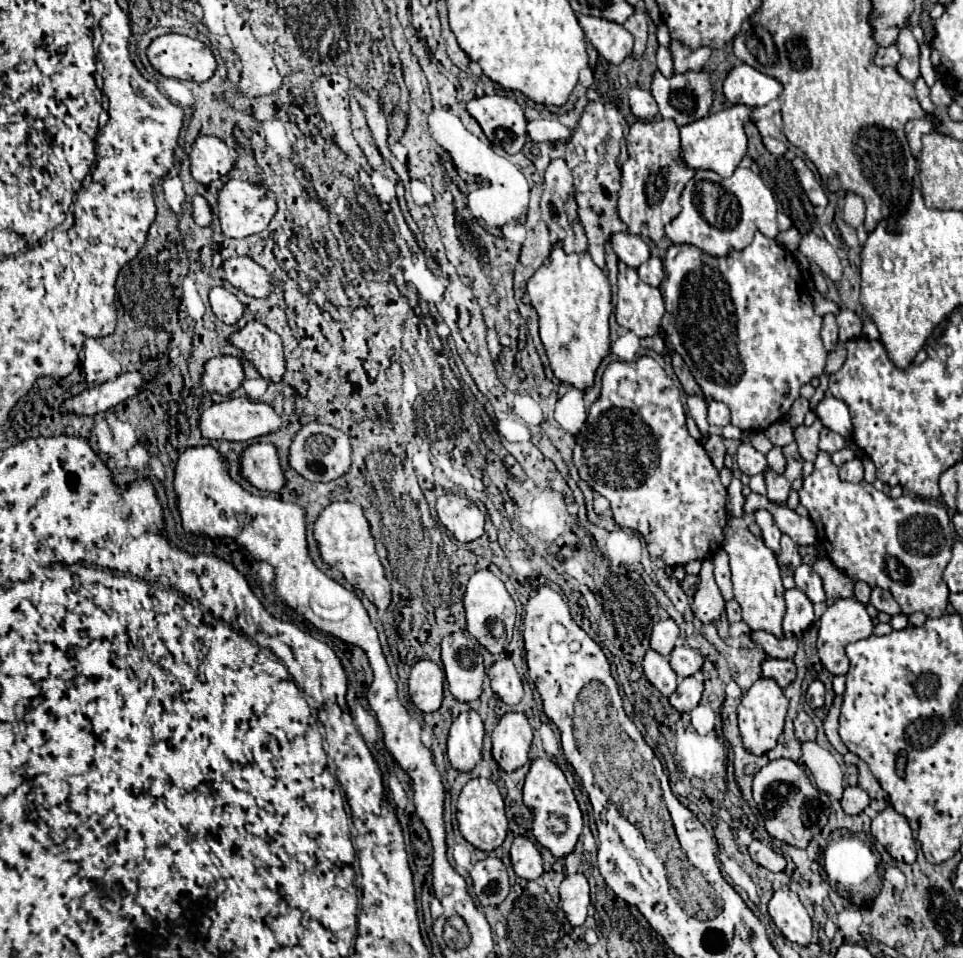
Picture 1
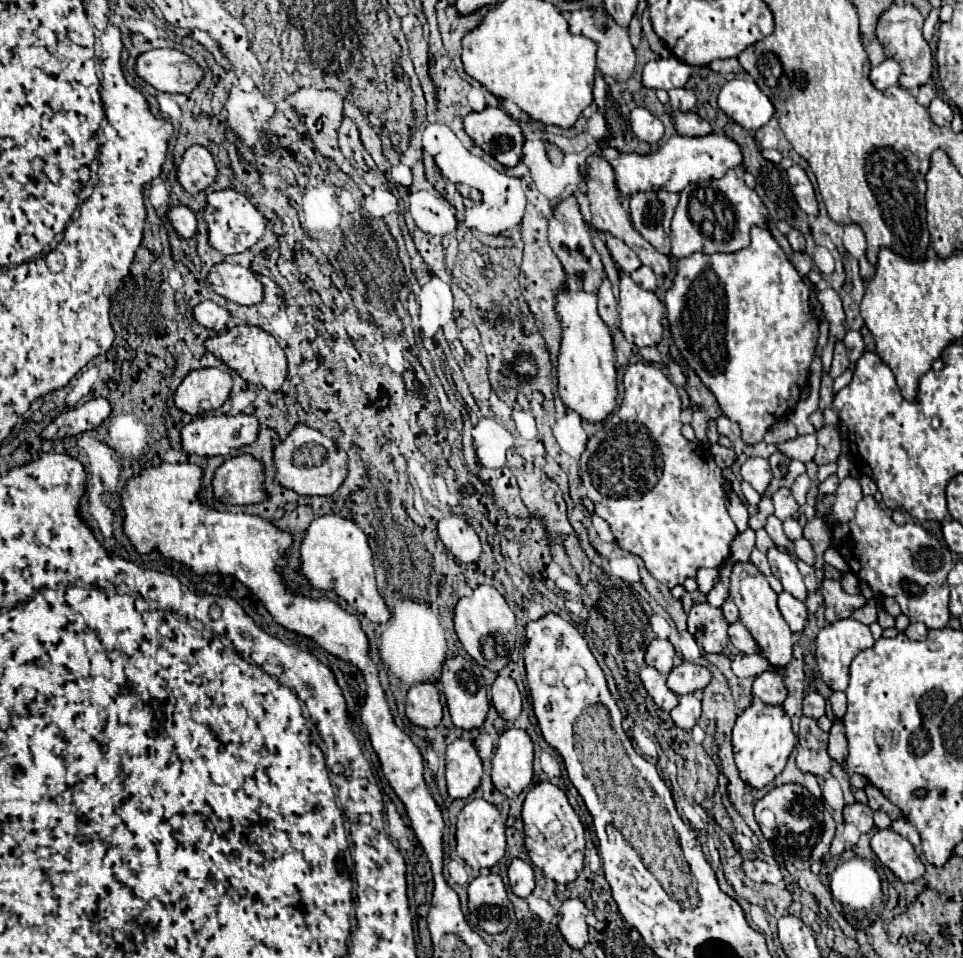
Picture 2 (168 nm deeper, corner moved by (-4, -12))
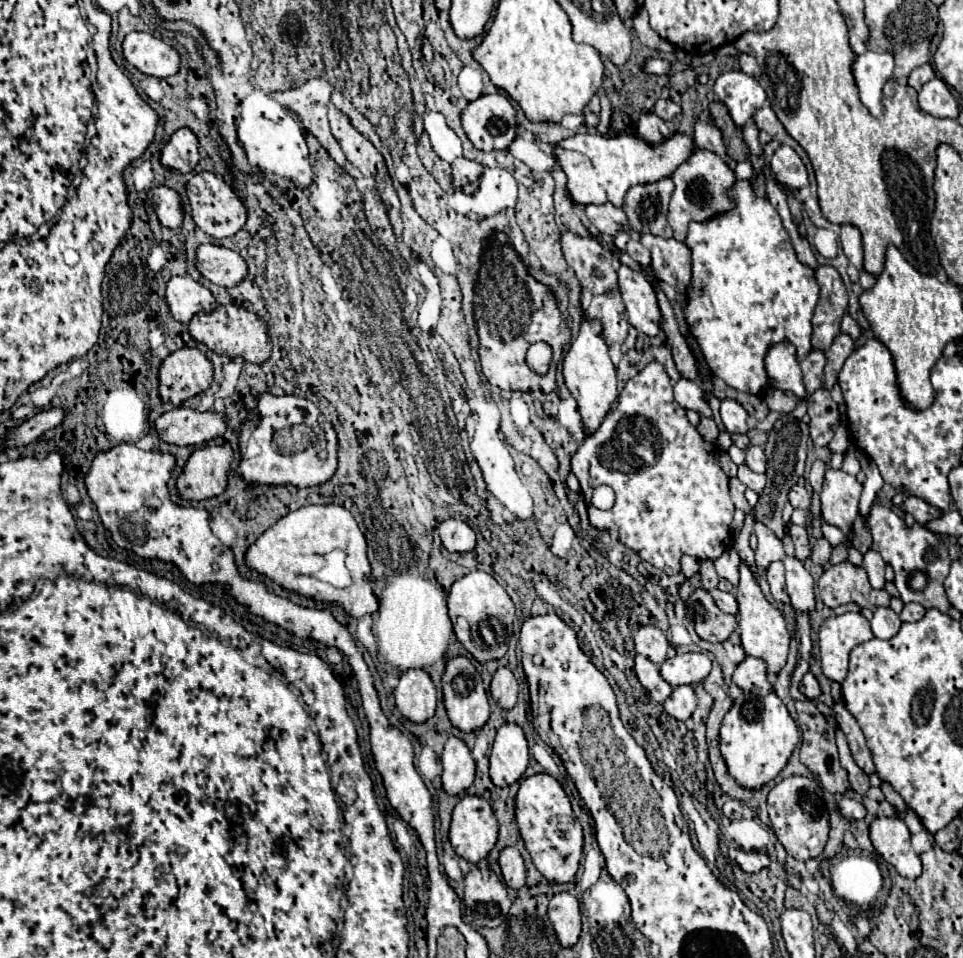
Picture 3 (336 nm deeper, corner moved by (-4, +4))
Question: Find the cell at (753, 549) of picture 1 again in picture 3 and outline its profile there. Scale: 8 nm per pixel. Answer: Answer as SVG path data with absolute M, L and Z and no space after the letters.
M741 562L739 564L739 586L737 586L737 602L739 602L739 628L741 628L741 644L749 656L763 658L767 662L769 676L775 676L787 662L787 652L789 652L789 630L785 616L781 610L777 610L761 592L759 582L755 580L751 568Z

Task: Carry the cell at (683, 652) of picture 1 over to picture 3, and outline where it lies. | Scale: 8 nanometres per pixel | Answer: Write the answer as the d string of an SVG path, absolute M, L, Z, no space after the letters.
M679 652L661 664L661 676L671 686L701 682L711 672L711 660L697 652Z

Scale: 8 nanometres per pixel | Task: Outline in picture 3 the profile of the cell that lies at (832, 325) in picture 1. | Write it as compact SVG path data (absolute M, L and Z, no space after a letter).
M839 334L833 340L831 348L825 352L825 356L827 356L827 364L825 364L825 384L827 384L829 390L837 382L837 374L843 368L845 360L849 358L851 352L853 352L853 340L847 334Z

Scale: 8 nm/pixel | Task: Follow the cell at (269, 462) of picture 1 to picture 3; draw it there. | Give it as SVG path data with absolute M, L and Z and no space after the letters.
M229 444L195 450L177 480L179 492L187 500L203 500L223 494L227 490L231 462L233 450Z

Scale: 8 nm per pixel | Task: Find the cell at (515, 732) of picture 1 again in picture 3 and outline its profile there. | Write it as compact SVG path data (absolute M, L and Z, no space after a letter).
M503 724L491 748L491 780L495 786L515 784L527 770L527 738L519 724Z

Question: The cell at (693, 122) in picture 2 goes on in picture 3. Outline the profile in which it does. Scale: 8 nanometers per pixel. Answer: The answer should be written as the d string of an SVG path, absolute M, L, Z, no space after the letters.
M695 120L695 144L697 144L697 148L705 148L705 150L711 150L711 152L719 154L721 158L727 160L727 164L731 168L735 168L735 160L731 160L725 154L723 136L721 136L719 128L715 128L715 124L709 124L709 122L703 122L703 120Z

